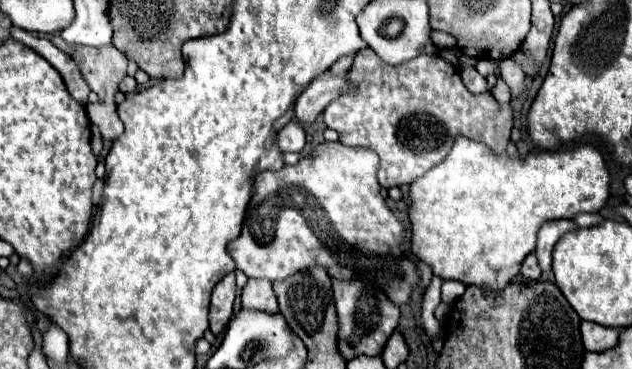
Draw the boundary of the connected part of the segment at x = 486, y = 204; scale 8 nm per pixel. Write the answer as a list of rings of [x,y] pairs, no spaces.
[[[459,137],[441,165],[411,183],[411,205],[407,209],[411,253],[419,261],[425,261],[433,269],[433,275],[441,279],[455,279],[463,285],[503,291],[503,287],[521,271],[523,259],[535,251],[539,227],[551,219],[573,219],[579,213],[599,211],[609,199],[609,185],[611,177],[603,155],[593,145],[573,145],[561,151],[537,149],[525,157],[511,159],[509,155],[487,151],[479,141]]]

